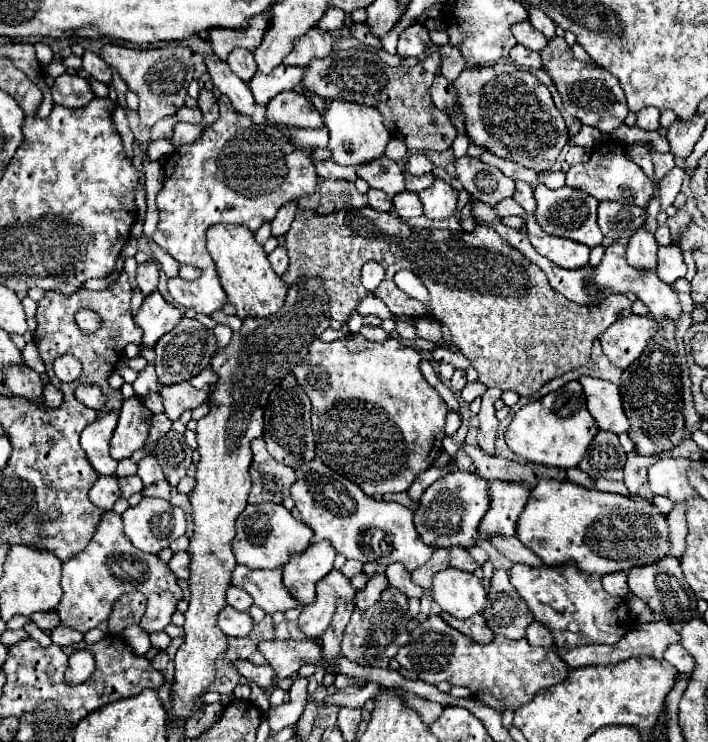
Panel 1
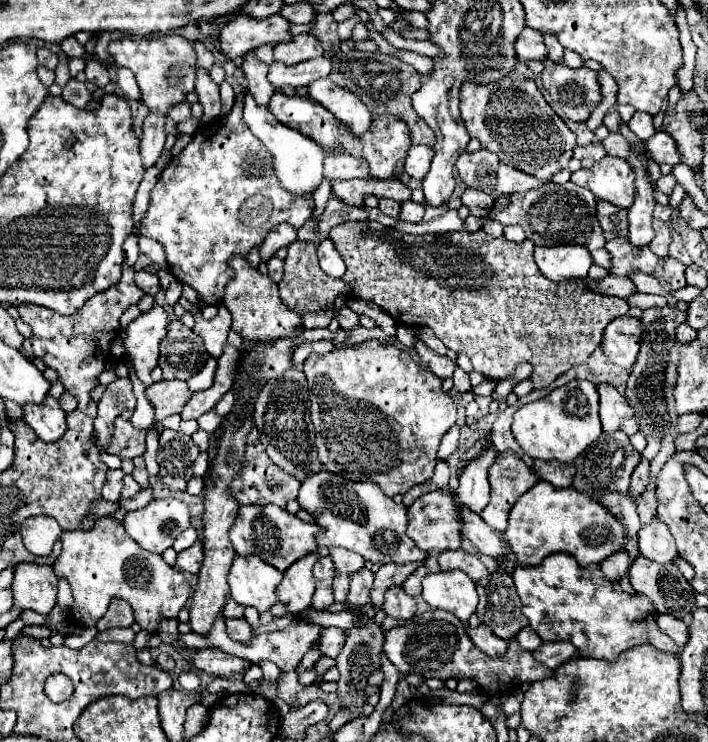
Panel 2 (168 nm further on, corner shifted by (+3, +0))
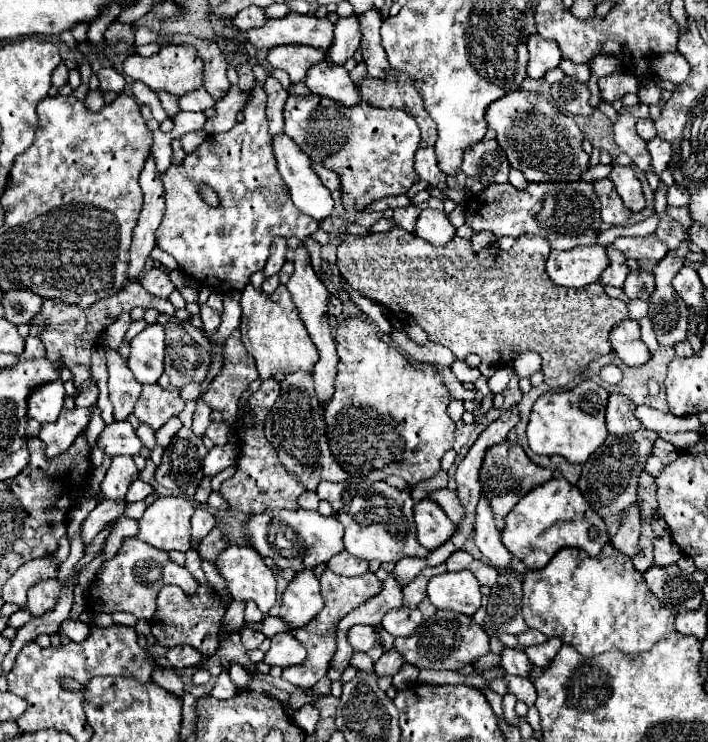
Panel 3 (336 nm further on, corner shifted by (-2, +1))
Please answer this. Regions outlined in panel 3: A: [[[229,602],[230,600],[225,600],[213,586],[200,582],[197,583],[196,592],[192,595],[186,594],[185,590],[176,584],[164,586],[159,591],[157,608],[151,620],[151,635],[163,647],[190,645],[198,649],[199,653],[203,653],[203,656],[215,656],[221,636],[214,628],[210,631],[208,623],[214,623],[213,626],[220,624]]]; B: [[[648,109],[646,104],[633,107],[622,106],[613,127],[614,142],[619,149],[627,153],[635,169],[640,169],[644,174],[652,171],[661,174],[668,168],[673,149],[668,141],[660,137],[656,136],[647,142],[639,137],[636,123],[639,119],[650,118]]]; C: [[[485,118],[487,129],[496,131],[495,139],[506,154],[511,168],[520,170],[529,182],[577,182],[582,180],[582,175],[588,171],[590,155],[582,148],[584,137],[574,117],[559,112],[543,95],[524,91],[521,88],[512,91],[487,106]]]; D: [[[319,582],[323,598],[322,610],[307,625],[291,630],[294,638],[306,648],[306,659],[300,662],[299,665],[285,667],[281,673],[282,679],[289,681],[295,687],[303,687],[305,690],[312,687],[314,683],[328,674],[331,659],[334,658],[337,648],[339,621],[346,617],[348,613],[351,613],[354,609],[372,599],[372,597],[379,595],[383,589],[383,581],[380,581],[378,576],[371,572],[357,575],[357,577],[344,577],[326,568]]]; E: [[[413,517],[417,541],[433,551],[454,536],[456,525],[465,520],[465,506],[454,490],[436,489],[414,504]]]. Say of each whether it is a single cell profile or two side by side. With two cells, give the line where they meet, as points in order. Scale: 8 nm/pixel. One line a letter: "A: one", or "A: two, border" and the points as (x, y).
A: one
B: two, border (647, 142), (645, 146), (650, 157), (650, 167), (652, 170)
C: one
D: one
E: two, border (427, 498), (433, 500), (455, 525)

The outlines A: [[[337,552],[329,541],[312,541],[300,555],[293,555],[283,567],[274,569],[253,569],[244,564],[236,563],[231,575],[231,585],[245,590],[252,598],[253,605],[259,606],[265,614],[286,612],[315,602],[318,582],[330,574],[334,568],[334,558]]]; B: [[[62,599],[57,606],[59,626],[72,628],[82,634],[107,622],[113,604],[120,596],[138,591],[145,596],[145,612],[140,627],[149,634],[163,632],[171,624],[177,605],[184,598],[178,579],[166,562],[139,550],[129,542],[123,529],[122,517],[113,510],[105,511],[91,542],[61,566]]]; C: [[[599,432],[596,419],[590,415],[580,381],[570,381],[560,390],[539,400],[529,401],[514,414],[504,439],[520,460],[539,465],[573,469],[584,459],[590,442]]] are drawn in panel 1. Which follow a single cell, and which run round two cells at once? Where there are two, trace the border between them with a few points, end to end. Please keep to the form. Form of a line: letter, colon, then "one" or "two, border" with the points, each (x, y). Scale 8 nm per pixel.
A: two, border (283, 567), (281, 575), (283, 586), (299, 604)
B: one
C: one

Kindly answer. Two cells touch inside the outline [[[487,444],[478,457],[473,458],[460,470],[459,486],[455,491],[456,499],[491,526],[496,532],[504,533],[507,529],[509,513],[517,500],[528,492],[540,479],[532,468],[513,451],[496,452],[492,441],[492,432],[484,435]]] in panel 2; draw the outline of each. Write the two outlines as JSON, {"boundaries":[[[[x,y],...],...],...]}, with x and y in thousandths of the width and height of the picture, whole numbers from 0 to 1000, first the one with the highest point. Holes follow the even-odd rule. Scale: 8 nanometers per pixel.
{"boundaries":[[[[695,582],[684,589],[688,598],[684,600],[682,609],[650,633],[648,655],[643,662],[647,678],[675,694],[691,679],[691,629],[699,623],[703,611],[696,600]]],[[[725,608],[702,611],[699,623],[691,629],[689,646],[691,679],[675,695],[701,717],[712,718],[722,686],[763,646]]]]}

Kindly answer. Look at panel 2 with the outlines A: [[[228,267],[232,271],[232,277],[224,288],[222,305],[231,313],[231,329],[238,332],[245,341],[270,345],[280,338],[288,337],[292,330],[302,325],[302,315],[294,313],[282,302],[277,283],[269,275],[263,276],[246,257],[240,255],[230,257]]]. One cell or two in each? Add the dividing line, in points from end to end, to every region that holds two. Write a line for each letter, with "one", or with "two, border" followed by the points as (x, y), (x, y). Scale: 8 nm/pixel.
A: one

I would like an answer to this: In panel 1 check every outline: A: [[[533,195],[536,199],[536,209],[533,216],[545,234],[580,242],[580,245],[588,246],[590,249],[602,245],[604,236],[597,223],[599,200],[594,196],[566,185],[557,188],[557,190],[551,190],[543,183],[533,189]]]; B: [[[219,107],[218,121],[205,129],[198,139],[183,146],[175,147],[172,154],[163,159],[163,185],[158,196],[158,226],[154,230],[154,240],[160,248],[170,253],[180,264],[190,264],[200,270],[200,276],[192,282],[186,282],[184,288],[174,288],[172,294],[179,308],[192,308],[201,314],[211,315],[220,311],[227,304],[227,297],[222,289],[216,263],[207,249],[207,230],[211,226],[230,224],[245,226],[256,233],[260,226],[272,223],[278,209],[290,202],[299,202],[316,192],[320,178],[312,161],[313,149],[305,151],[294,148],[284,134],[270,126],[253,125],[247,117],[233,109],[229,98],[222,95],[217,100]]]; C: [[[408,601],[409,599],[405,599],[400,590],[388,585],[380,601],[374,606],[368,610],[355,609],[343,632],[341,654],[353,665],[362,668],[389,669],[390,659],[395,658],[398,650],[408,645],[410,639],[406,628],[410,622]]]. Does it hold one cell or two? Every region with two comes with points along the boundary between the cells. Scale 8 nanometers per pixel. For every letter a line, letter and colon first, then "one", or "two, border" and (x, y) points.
A: one
B: one
C: one

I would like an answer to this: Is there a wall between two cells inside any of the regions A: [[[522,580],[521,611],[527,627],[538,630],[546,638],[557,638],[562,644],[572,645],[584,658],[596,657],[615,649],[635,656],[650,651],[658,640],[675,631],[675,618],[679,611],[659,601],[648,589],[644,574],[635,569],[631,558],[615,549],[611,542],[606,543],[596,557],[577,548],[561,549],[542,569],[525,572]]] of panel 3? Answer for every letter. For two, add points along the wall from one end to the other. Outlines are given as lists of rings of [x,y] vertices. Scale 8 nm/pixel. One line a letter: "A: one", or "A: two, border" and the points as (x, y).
A: one

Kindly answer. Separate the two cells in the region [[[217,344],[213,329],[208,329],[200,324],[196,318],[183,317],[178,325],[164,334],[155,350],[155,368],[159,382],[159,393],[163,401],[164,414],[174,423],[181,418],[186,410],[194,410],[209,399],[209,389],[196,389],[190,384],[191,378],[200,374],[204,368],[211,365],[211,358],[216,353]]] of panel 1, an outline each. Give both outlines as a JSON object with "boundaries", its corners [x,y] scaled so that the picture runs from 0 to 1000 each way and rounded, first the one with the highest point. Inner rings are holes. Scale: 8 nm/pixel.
{"boundaries":[[[[258,427],[251,438],[232,450],[223,464],[216,469],[219,472],[219,496],[223,507],[225,519],[240,519],[253,515],[267,513],[278,504],[282,504],[288,496],[298,492],[298,482],[305,476],[306,464],[301,443],[294,443],[282,437],[277,429],[268,430]]],[[[268,513],[240,519],[225,519],[225,530],[230,540],[232,558],[246,570],[263,553],[274,553],[295,538],[295,524],[277,524]]]]}

